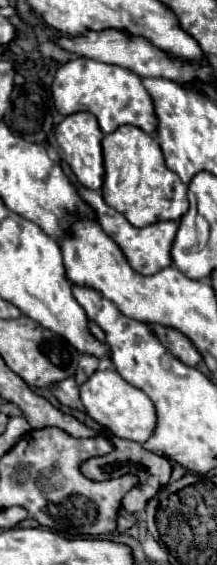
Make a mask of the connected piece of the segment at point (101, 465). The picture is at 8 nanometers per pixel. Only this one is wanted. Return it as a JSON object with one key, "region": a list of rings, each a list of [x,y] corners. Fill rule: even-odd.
{"region":[[[110,437],[110,441],[116,445],[116,449],[110,453],[110,455],[104,455],[104,457],[92,457],[88,461],[82,463],[80,471],[84,477],[92,479],[92,481],[104,481],[104,479],[112,479],[112,477],[120,477],[124,473],[134,473],[138,477],[138,485],[124,495],[122,499],[122,509],[128,511],[128,513],[138,513],[138,511],[144,511],[146,503],[160,491],[160,487],[164,487],[170,479],[170,473],[172,473],[172,465],[152,453],[152,451],[146,451],[140,443],[134,443],[134,441],[126,441],[126,439],[120,439],[120,437]]]}

